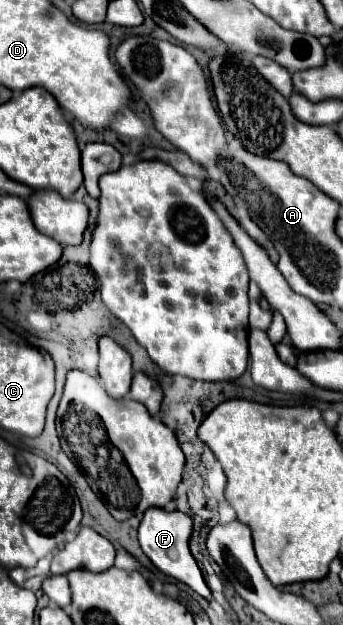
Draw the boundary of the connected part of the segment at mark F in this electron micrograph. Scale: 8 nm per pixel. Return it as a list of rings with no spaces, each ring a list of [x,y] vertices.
[[[148,508],[144,512],[144,518],[138,528],[138,538],[144,554],[152,560],[152,564],[166,576],[176,578],[178,582],[190,586],[194,592],[198,592],[202,598],[212,600],[212,592],[204,582],[202,570],[198,568],[194,556],[190,554],[188,540],[192,534],[192,518],[180,510],[164,510],[164,508]]]

